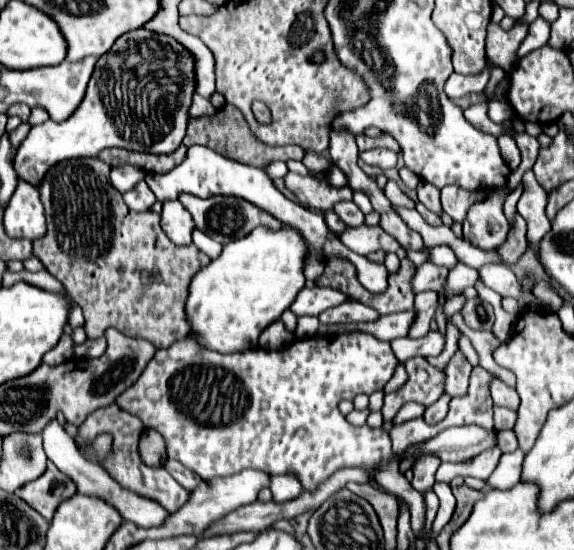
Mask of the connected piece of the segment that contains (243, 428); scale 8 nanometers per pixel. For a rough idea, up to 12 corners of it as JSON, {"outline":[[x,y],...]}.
{"outline":[[365,332],[231,354],[187,336],[117,406],[207,482],[315,492],[363,468],[409,504],[389,432],[341,400],[399,360]]}

